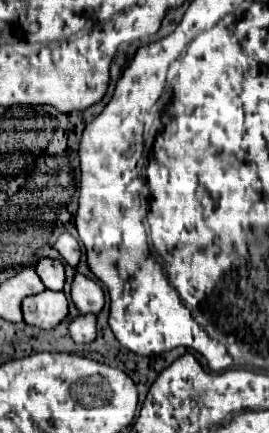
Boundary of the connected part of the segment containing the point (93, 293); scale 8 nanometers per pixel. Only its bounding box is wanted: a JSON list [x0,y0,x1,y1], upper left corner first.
[72,274,104,314]

